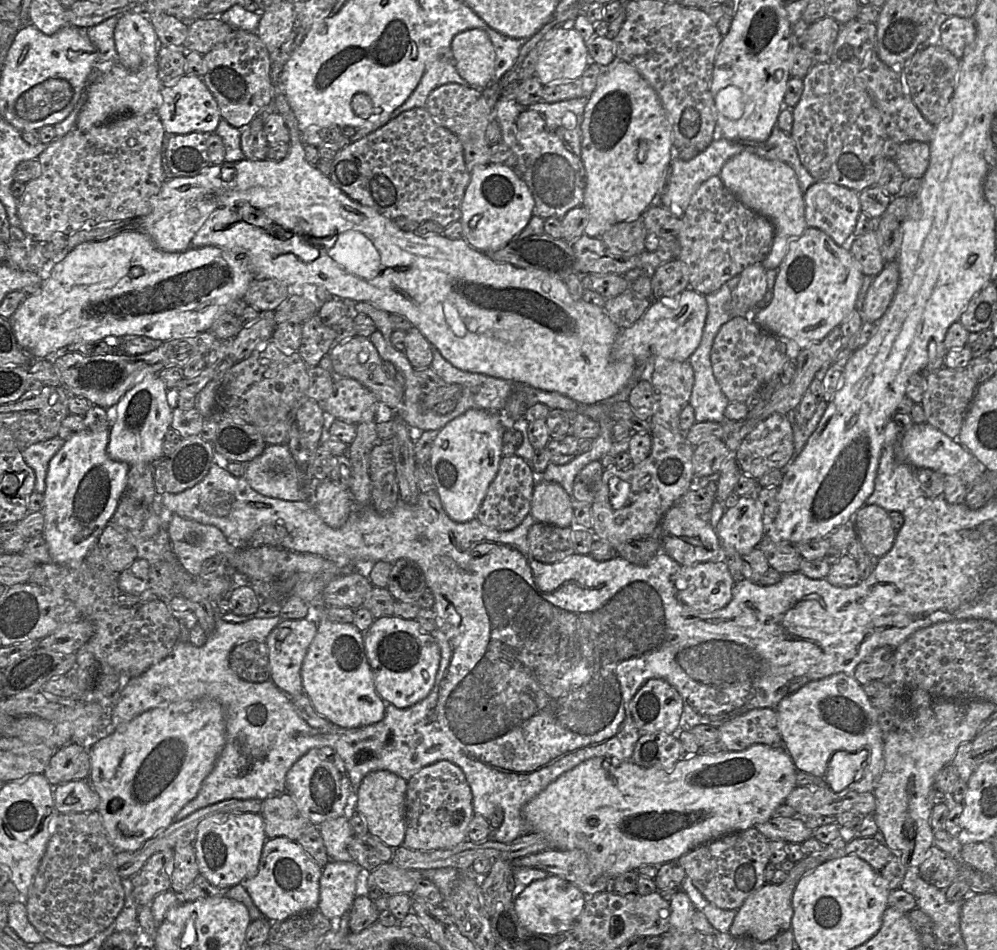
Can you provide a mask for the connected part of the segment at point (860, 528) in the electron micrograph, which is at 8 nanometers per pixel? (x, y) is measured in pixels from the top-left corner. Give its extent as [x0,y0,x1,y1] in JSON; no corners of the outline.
[852,504,896,557]

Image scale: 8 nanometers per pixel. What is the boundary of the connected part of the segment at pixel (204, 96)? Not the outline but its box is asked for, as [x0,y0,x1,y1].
[156,74,222,134]

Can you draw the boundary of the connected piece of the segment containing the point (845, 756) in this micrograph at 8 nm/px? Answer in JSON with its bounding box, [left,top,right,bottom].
[824,751,867,792]

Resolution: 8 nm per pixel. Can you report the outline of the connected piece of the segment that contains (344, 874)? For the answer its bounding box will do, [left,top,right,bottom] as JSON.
[318,861,361,920]

